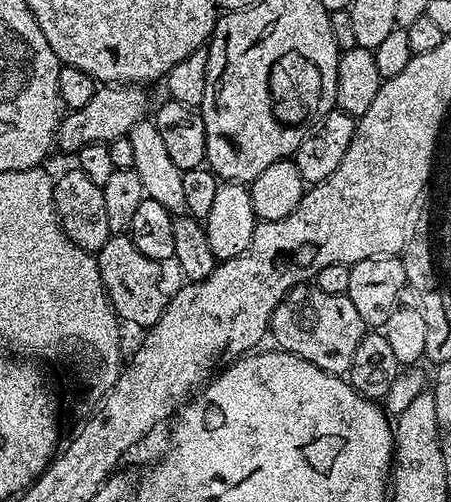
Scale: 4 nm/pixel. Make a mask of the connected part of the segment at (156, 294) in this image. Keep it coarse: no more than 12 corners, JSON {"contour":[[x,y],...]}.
{"contour":[[132,236],[95,252],[117,316],[153,327],[169,301],[161,264]]}

